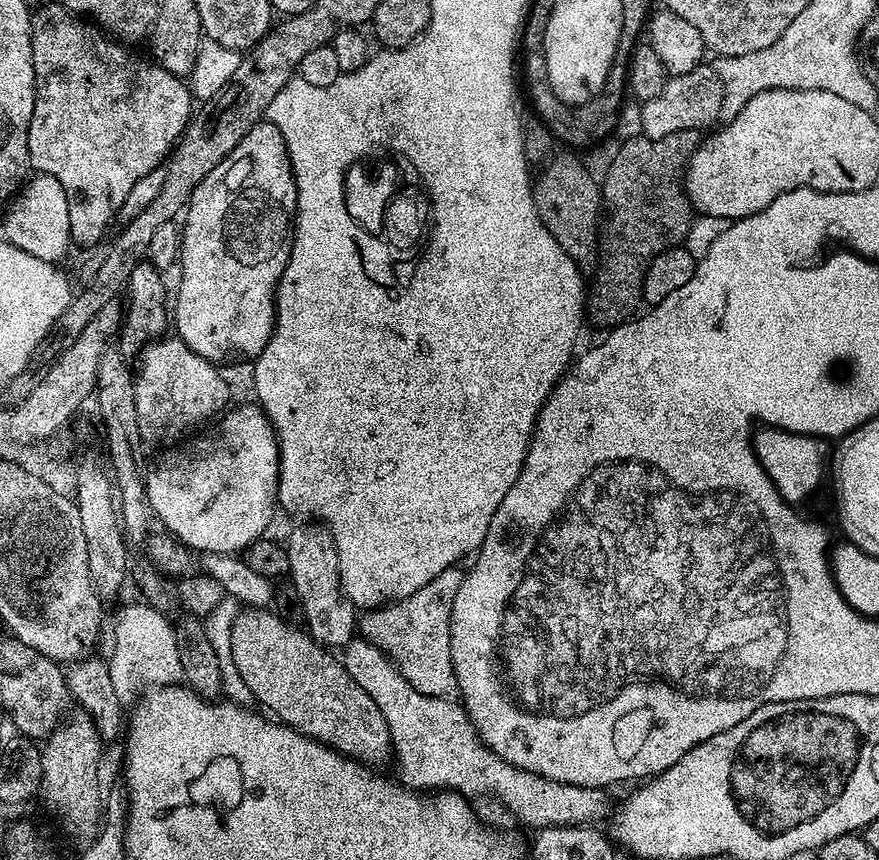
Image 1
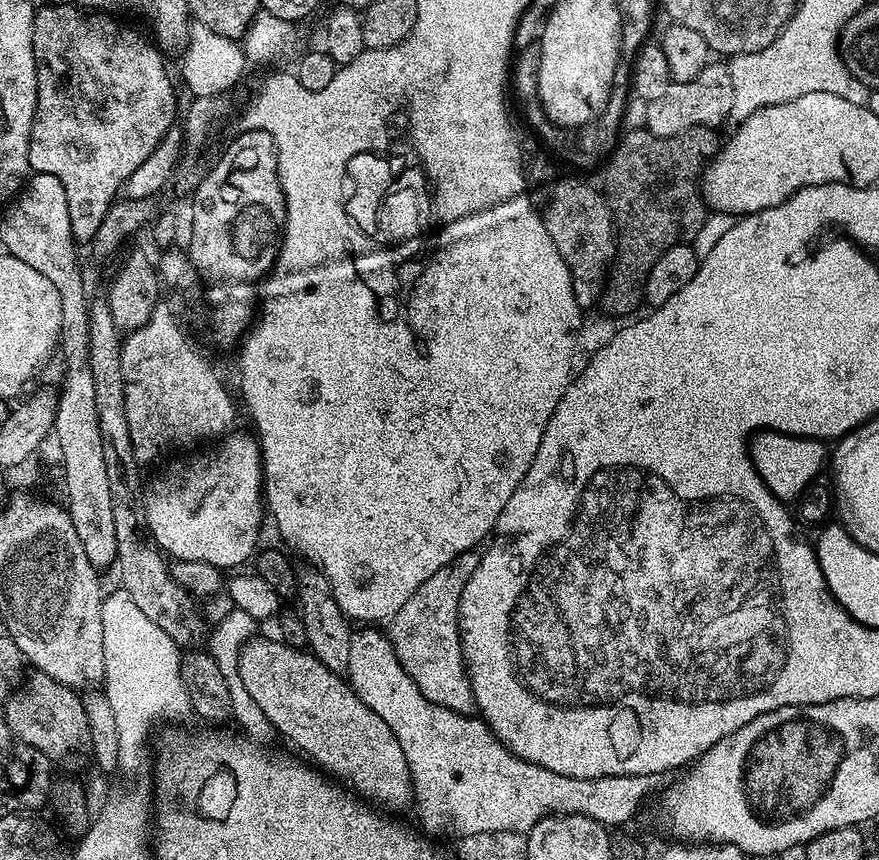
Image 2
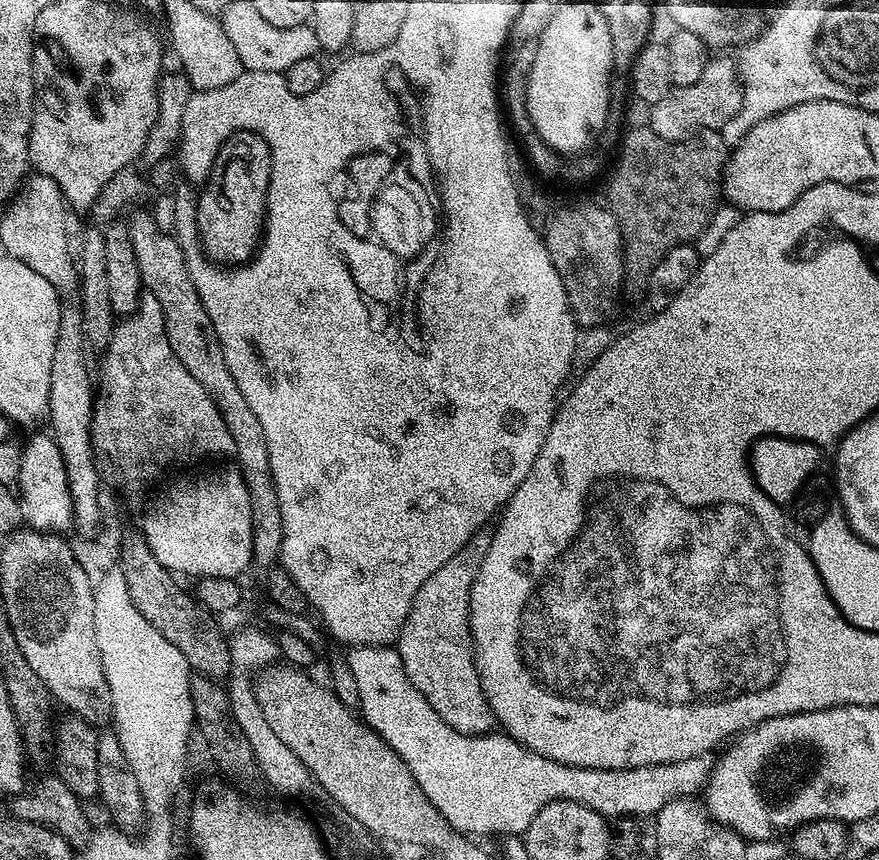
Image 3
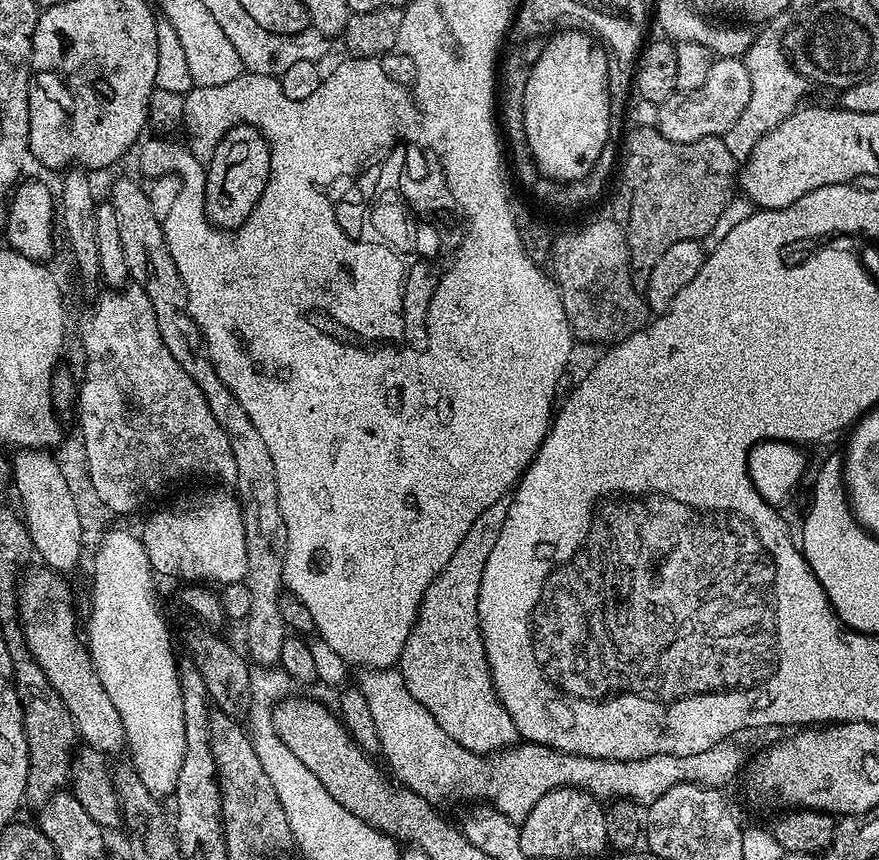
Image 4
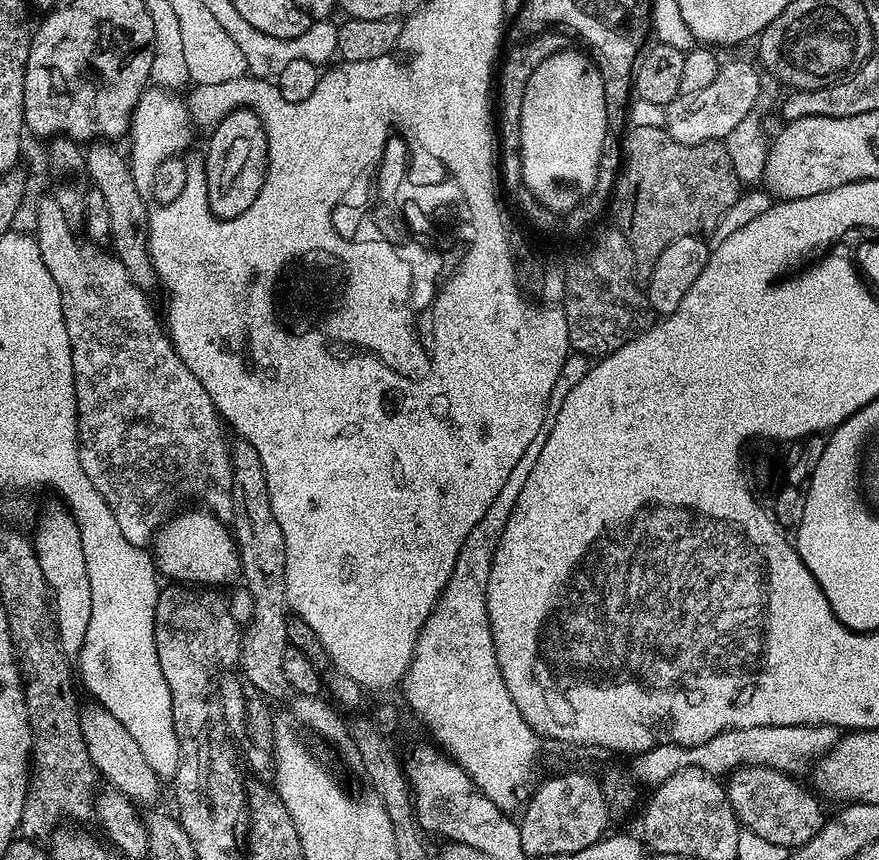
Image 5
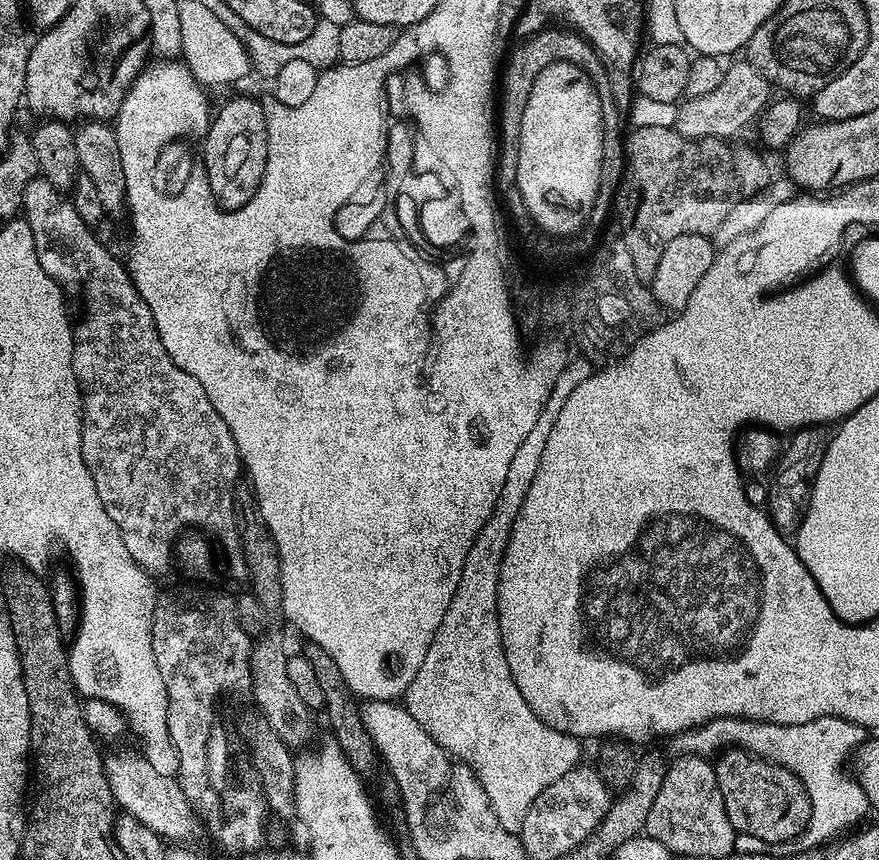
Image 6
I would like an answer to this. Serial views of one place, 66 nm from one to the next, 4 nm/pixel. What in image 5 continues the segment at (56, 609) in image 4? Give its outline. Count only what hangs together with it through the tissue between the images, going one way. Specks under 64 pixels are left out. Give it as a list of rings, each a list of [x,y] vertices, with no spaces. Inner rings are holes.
[[[95,702],[89,703],[89,708],[85,707],[80,714],[80,725],[82,726],[82,736],[86,742],[86,748],[92,759],[97,773],[104,776],[111,787],[117,788],[123,796],[127,796],[133,804],[143,806],[152,804],[160,796],[161,777],[146,762],[146,754],[142,754],[142,746],[130,738],[130,730],[110,714],[110,710],[103,704]]]

